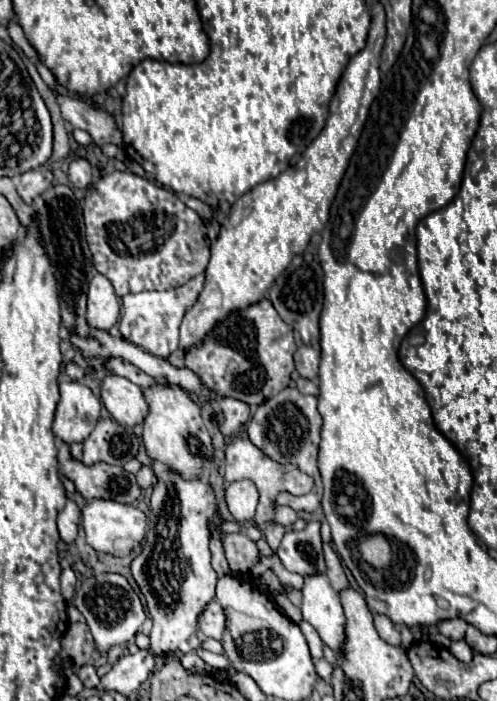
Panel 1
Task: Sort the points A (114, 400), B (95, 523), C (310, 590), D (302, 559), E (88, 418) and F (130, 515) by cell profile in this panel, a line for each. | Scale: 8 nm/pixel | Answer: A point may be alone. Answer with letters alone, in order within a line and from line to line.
A
B F
C
D
E

